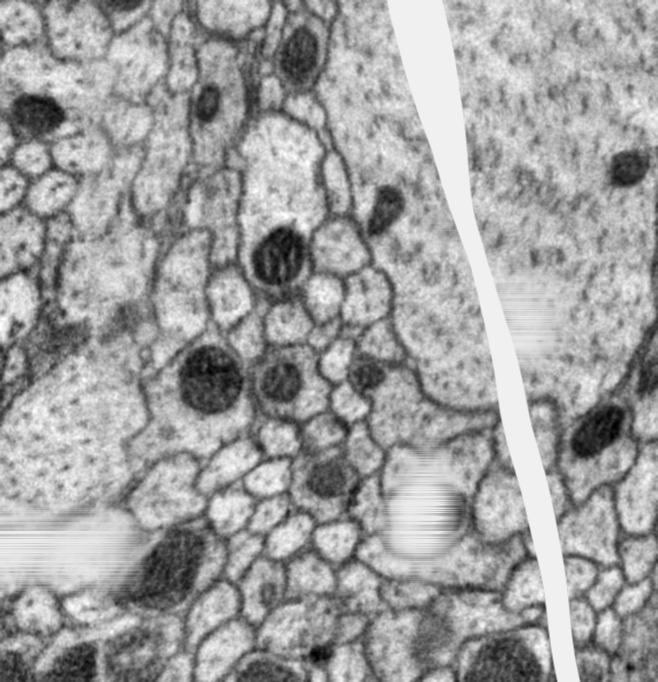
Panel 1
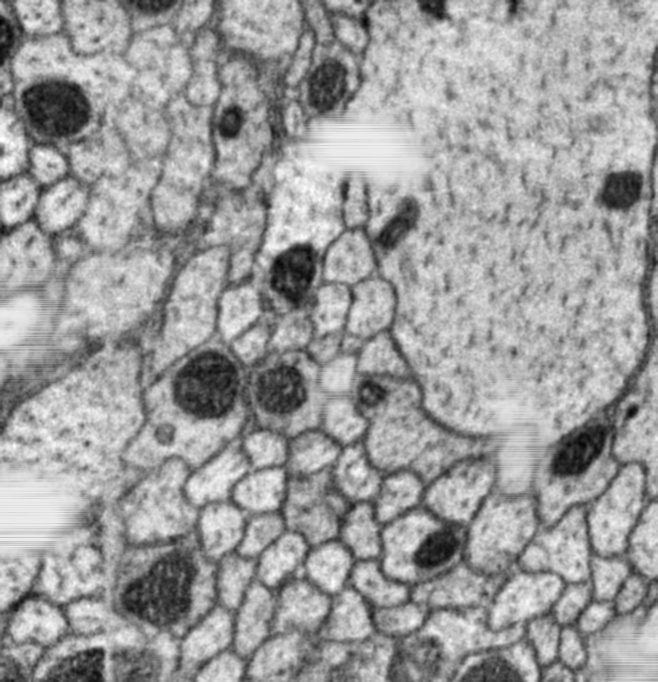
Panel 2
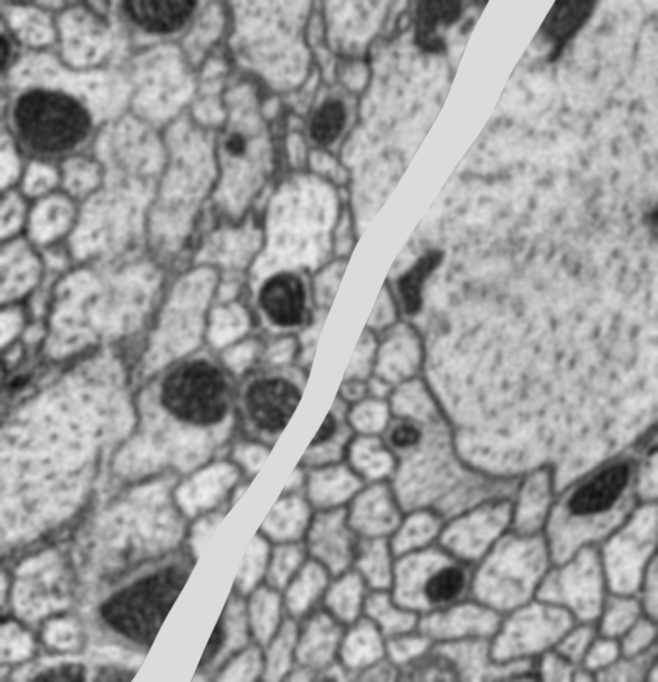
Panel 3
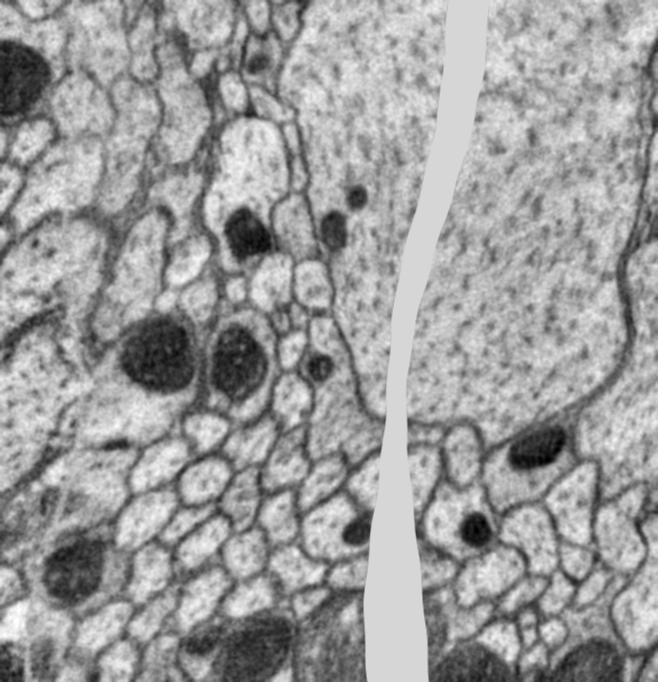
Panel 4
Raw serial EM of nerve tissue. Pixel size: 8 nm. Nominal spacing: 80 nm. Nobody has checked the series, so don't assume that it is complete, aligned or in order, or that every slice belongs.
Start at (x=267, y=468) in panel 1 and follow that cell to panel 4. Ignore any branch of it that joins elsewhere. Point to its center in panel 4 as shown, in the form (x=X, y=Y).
(x=205, y=482)

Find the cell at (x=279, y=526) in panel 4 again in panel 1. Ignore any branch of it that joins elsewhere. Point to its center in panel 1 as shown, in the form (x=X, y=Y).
(x=369, y=505)

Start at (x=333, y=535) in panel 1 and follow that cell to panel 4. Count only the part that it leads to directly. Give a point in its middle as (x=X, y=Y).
(x=247, y=554)

